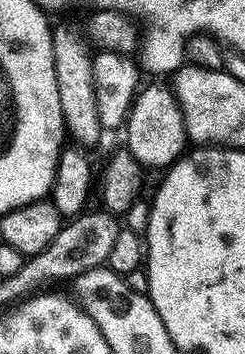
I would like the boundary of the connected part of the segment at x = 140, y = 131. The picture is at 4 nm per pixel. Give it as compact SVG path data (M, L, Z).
M147 85L137 92L136 100L132 102L132 112L129 113L126 122L126 148L141 167L148 168L149 165L152 169L163 170L180 160L185 152L184 145L189 144L188 132L175 92L169 86L167 89L164 85Z

